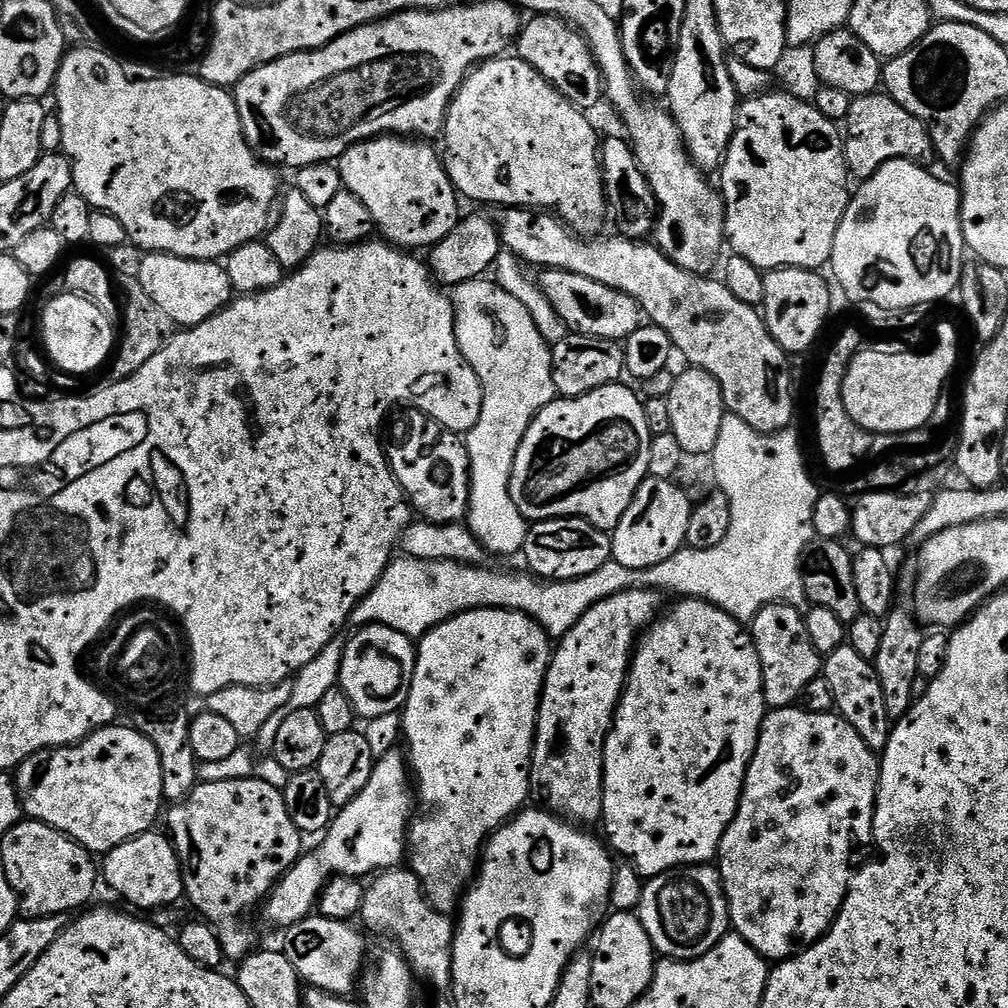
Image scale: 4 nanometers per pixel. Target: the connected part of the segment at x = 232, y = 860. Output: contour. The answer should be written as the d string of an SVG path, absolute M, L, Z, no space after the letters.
M257 778L220 782L214 782L209 779L205 784L204 782L197 783L195 790L193 790L185 800L179 801L173 808L176 809L168 816L169 829L167 828L167 831L170 833L170 839L173 846L176 847L176 853L178 854L178 862L180 863L182 878L184 879L184 894L187 903L192 903L193 906L201 912L197 913L199 913L207 923L215 927L216 933L219 934L220 941L222 942L225 961L231 962L231 960L233 960L233 962L239 962L257 947L256 936L252 933L251 926L244 924L244 920L240 915L242 915L243 912L250 911L259 900L261 903L261 901L267 897L268 893L276 887L276 883L283 880L286 873L291 872L293 866L298 863L302 855L302 849L300 849L302 834L294 826L294 822L290 818L290 810L286 810L283 791L281 791L280 788L270 786L269 782Z

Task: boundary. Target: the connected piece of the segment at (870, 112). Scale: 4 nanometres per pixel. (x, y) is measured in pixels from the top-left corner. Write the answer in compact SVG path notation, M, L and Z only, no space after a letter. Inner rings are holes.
M877 90L869 96L857 96L850 106L850 114L842 122L844 160L848 171L857 181L869 180L882 165L891 160L911 160L913 164L928 166L936 160L930 142L928 125L914 118L910 110L894 102L894 98Z

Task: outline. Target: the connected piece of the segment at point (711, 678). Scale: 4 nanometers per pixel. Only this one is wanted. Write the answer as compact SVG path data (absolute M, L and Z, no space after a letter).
M680 598L675 601L676 605L669 610L665 611L663 615L659 617L641 635L633 653L632 653L632 666L628 669L628 679L624 681L624 693L620 695L620 704L616 708L616 717L612 719L612 729L608 731L608 740L604 744L604 814L602 817L602 829L604 828L603 835L606 837L607 843L611 845L617 853L621 852L623 859L630 862L636 867L637 872L641 877L651 878L654 876L660 876L663 872L670 872L673 868L682 868L685 866L704 866L709 862L717 859L720 843L722 838L726 834L726 830L730 826L730 822L736 817L736 811L740 805L740 795L744 789L744 779L748 773L748 767L752 761L752 756L756 752L756 743L760 737L760 727L764 725L764 718L766 715L766 705L764 703L764 683L762 682L762 666L760 665L760 659L758 658L758 650L754 646L752 641L752 633L741 621L736 620L730 614L726 614L718 606L713 604L707 604L704 600L693 600L691 598Z

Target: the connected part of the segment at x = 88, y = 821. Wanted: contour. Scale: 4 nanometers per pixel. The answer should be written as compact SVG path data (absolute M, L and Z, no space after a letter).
M131 726L116 727L99 728L77 744L55 749L49 755L52 757L45 762L44 769L36 768L37 761L31 759L22 761L14 772L16 793L23 815L66 834L93 854L107 854L122 846L122 842L149 831L160 816L160 804L165 803L162 794L162 762L158 762L158 750L154 750L154 742Z

